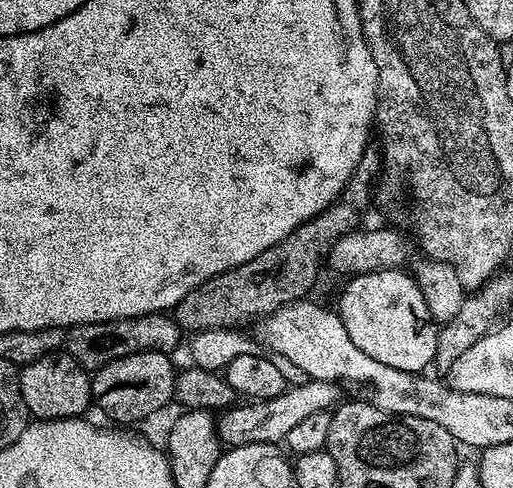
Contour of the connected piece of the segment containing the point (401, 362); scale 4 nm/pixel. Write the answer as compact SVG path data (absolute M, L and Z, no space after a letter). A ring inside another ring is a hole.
M378 268L349 280L340 292L338 315L354 346L385 366L394 366L394 370L423 373L427 369L424 367L436 359L440 328L430 314L430 306L426 306L426 298L422 298L415 275L407 276L400 268Z

